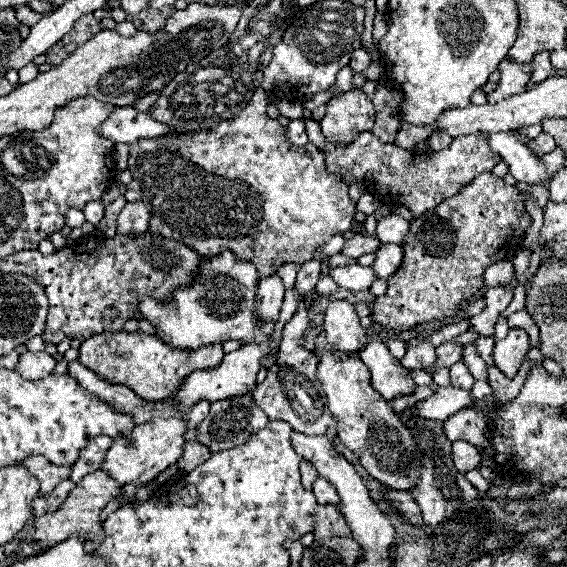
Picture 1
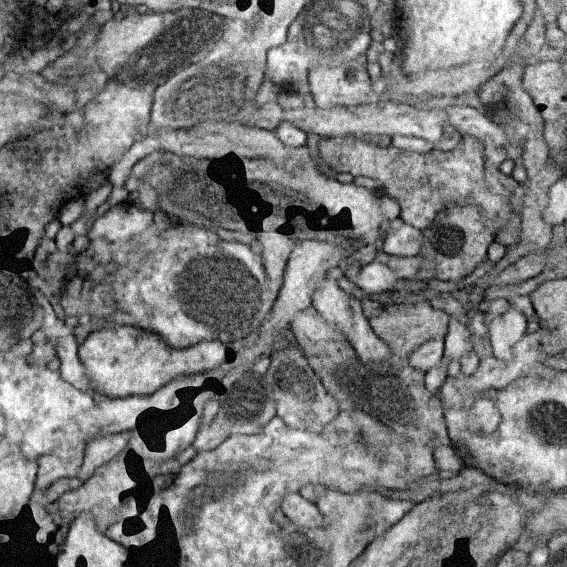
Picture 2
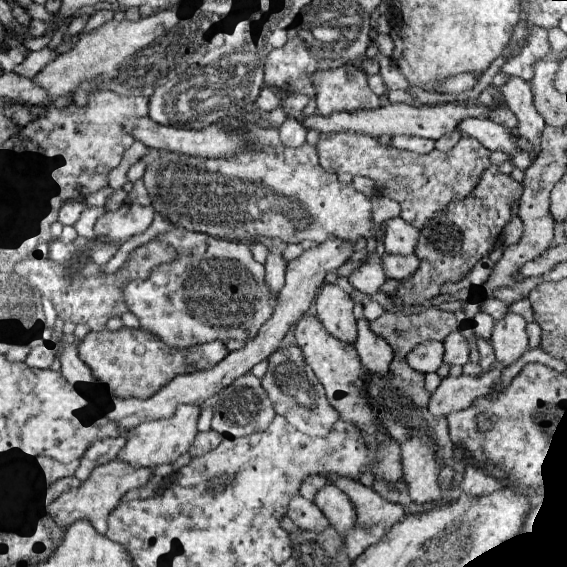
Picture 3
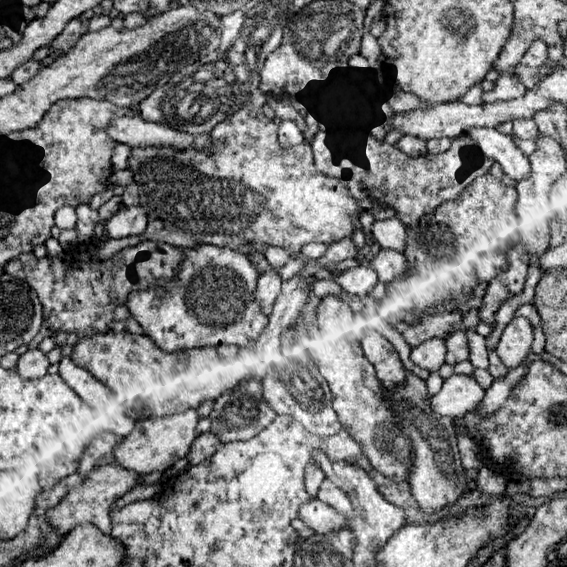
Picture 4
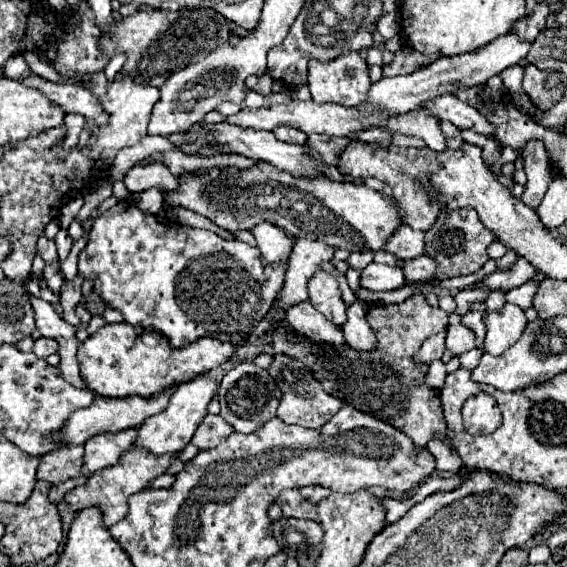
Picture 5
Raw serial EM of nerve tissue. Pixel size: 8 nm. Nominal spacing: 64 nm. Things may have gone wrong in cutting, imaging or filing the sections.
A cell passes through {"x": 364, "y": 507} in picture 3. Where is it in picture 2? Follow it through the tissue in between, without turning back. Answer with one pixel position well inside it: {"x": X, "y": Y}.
{"x": 387, "y": 512}

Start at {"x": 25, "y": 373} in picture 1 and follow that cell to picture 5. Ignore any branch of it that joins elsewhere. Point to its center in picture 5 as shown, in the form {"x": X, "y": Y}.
{"x": 44, "y": 347}

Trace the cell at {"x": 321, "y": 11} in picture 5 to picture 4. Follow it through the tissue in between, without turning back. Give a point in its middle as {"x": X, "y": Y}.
{"x": 327, "y": 34}

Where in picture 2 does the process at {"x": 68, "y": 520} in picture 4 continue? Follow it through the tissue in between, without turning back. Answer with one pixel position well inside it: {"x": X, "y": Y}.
{"x": 104, "y": 496}

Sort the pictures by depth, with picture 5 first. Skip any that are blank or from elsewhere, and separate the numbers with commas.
5, 2, 3, 4, 1

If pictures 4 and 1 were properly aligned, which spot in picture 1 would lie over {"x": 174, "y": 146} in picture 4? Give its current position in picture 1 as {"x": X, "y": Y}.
{"x": 179, "y": 143}

